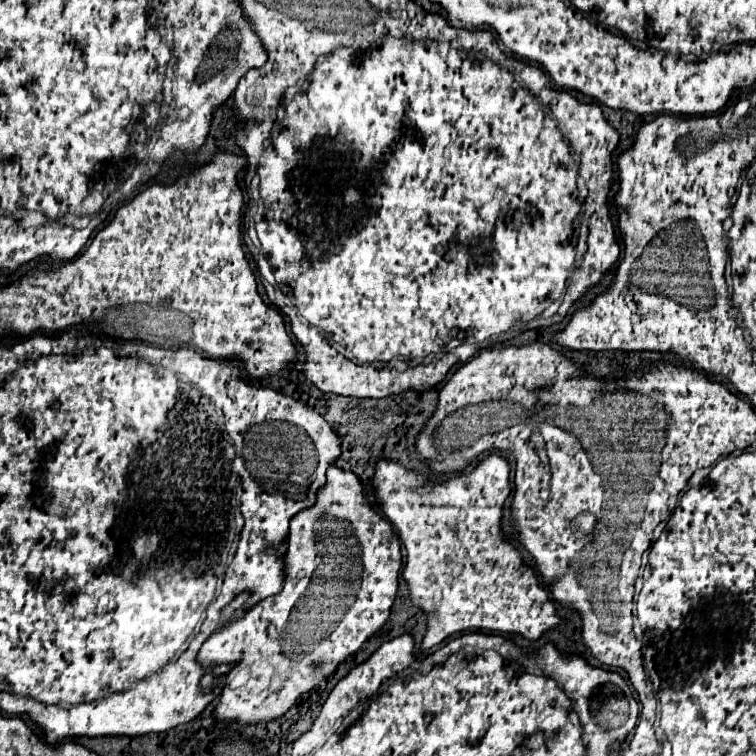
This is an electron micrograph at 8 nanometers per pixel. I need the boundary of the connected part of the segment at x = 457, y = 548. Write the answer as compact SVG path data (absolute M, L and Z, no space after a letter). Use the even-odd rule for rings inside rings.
M492 454L470 474L457 474L441 484L432 482L426 475L408 472L396 462L382 460L376 466L374 488L384 514L394 522L408 550L404 578L410 586L412 602L428 614L428 632L422 640L422 650L430 650L448 636L464 630L522 634L528 640L538 640L546 630L560 624L554 604L548 602L549 591L538 584L534 572L522 564L520 554L512 546L500 546L504 542L500 532L502 504L510 494L510 466L506 458ZM532 610L538 610L538 614L532 616Z

